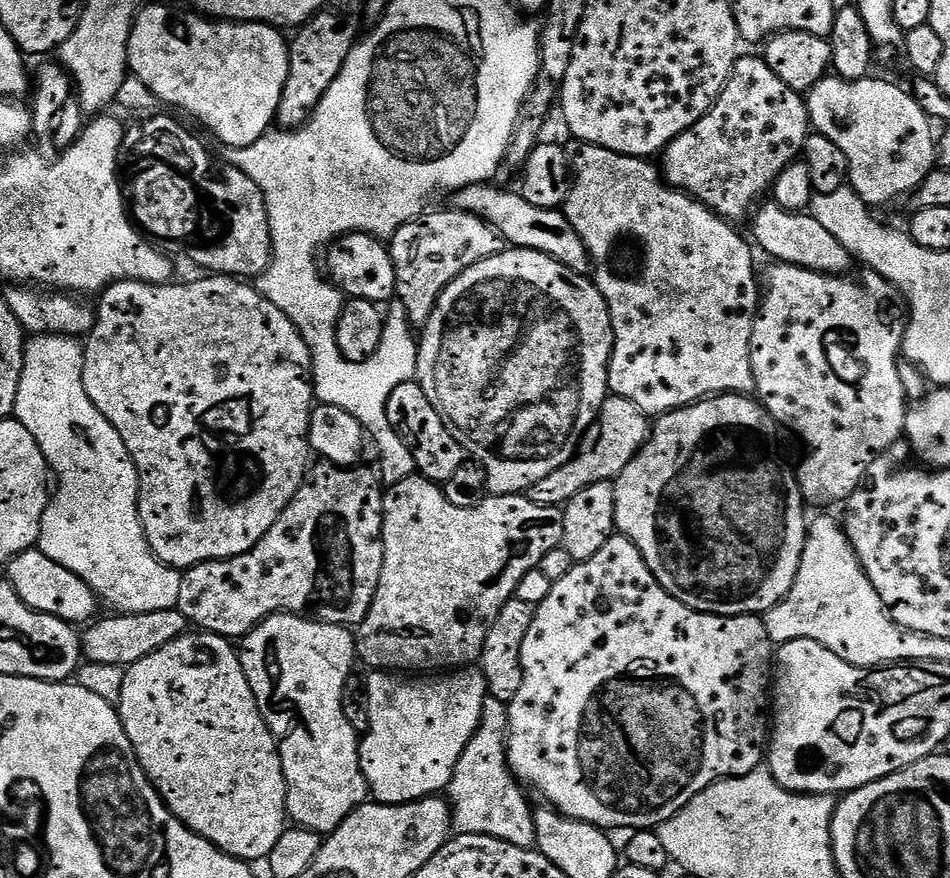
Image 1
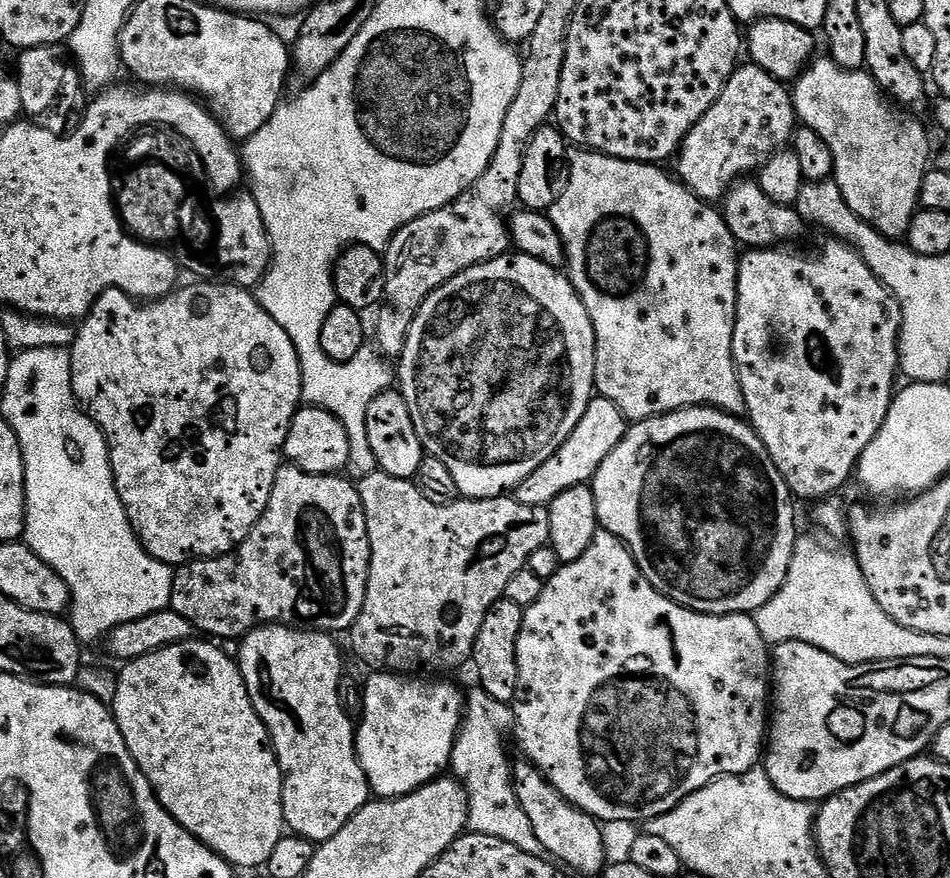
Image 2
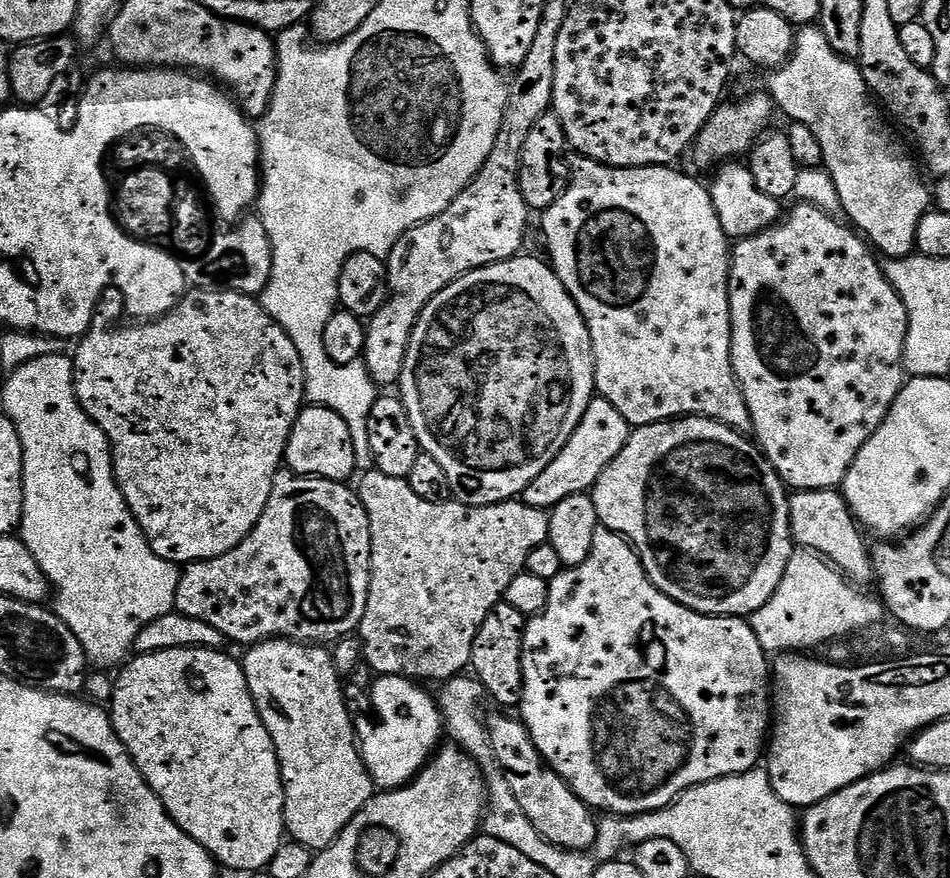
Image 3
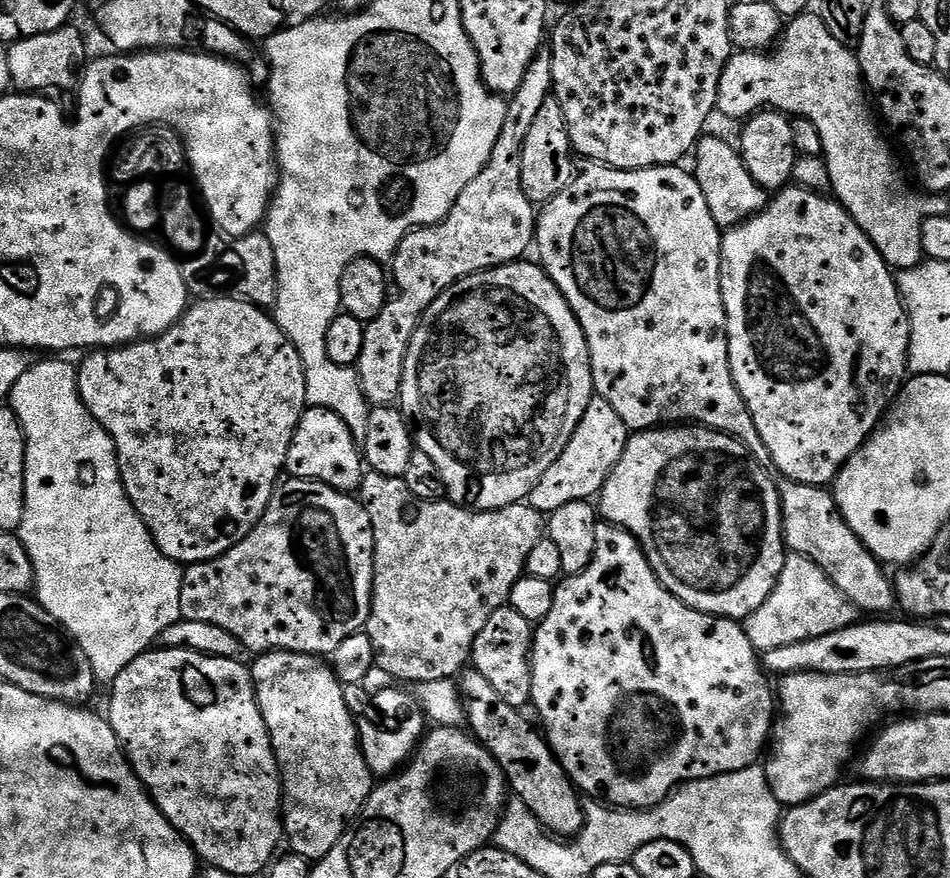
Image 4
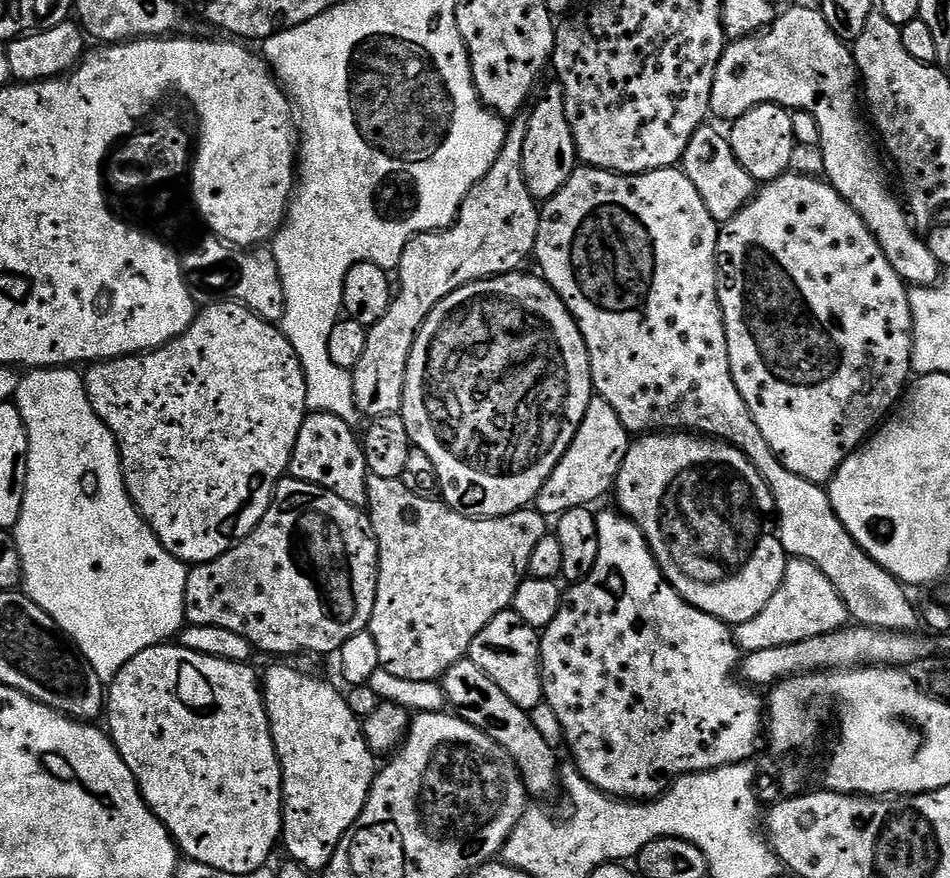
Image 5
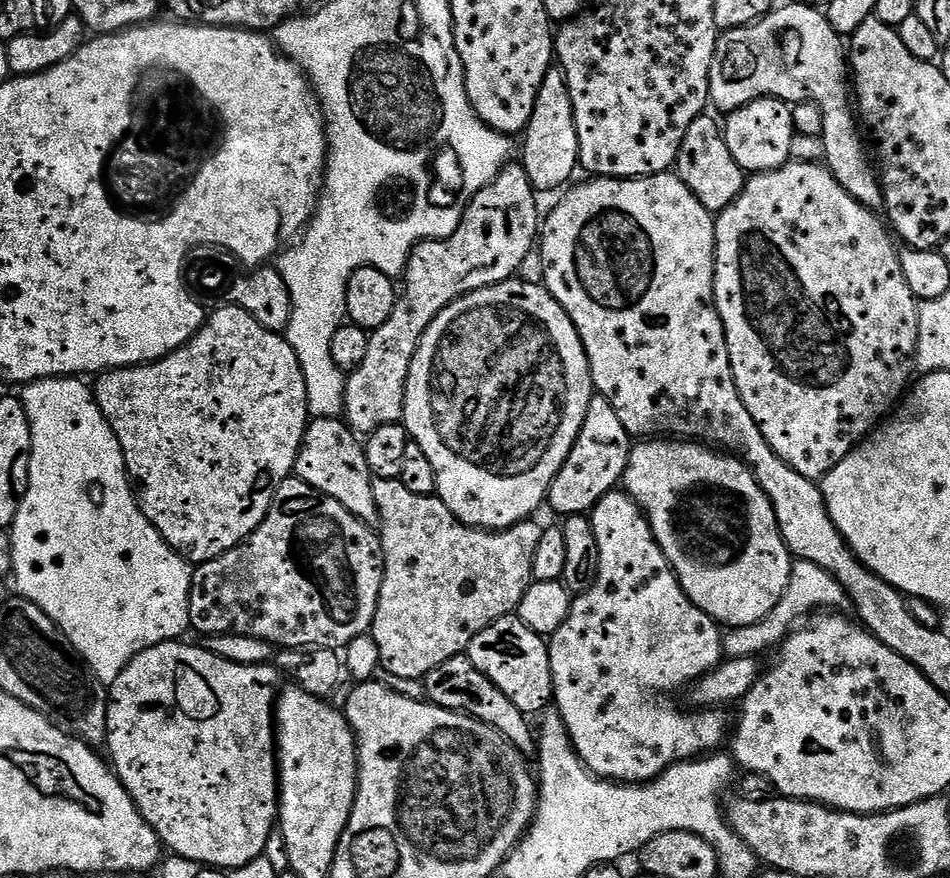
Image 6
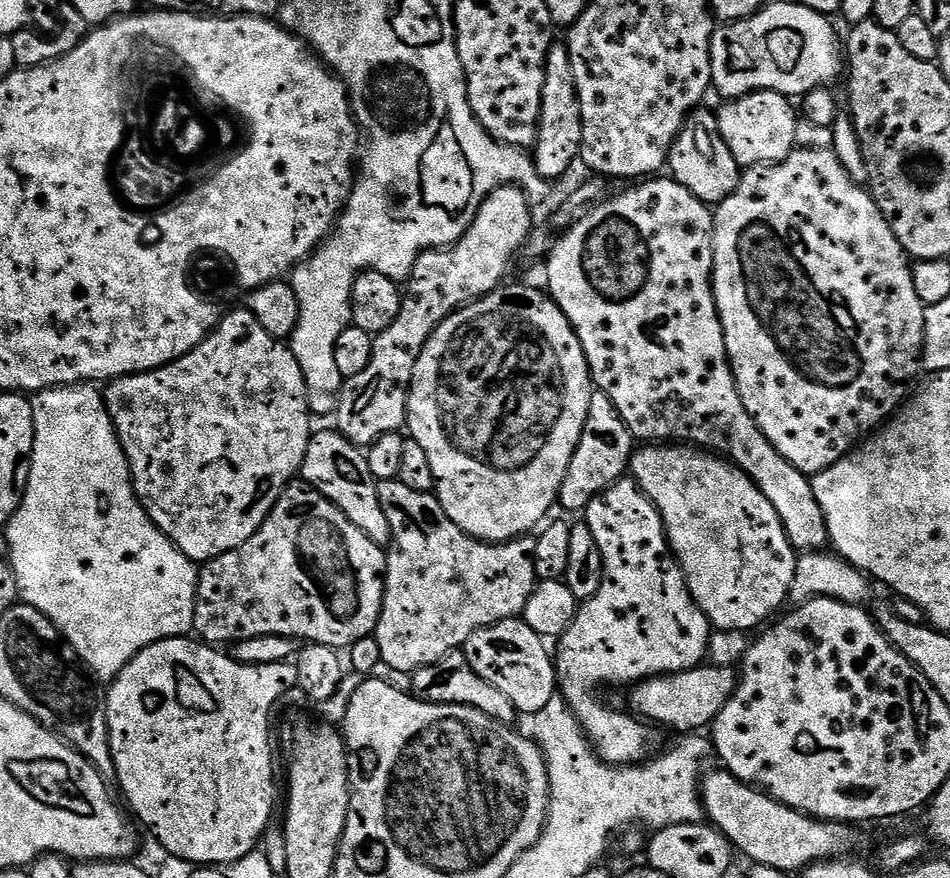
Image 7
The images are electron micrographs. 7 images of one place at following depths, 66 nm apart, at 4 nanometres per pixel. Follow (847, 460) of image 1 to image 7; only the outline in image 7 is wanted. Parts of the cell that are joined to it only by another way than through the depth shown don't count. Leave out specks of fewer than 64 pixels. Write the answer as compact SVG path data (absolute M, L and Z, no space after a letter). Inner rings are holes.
M796 148L788 157L781 160L779 164L758 164L754 168L747 169L741 175L740 184L734 190L734 194L726 197L715 209L714 227L712 230L712 293L716 296L716 309L722 322L724 341L726 342L726 350L728 351L728 363L732 366L732 373L738 386L738 394L742 398L746 410L752 415L754 422L762 430L762 434L766 434L766 438L774 446L774 450L778 450L778 454L782 454L782 458L786 458L786 462L790 462L804 476L809 478L817 476L819 472L824 472L830 466L837 464L857 444L861 443L865 437L877 431L909 399L910 391L908 392L908 387L911 386L912 379L919 372L922 372L922 361L924 359L924 314L926 311L925 304L918 298L918 290L914 290L912 269L913 265L910 263L908 253L900 245L898 238L894 238L894 230L890 230L890 226L886 222L882 210L878 210L875 196L872 195L871 191L863 183L850 179L848 171L840 165L840 159L836 157L836 153L832 148L823 148L822 150Z

